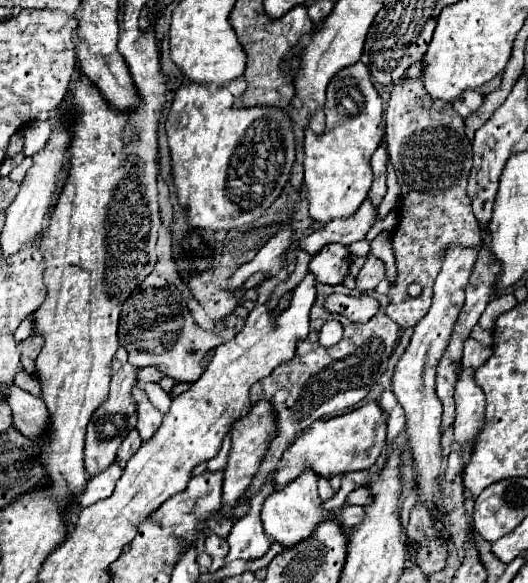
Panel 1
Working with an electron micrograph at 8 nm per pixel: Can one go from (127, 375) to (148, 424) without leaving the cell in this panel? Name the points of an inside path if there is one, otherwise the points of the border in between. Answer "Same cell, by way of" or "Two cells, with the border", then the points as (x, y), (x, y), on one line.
Two cells, with the border (136, 430), (137, 402), (136, 398), (133, 397), (132, 392), (135, 391), (136, 386), (140, 385)

